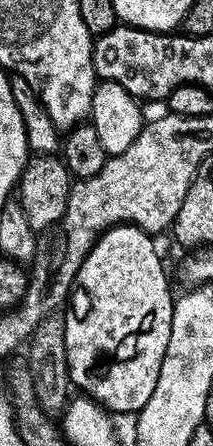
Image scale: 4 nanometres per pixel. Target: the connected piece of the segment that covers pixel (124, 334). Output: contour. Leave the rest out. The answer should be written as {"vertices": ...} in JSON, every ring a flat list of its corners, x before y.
{"vertices":[[120,225,111,228,110,231,103,232,103,235,95,242,95,248,91,250,87,259,84,261,79,275,75,279,74,290,69,296,69,308,71,307,71,316,66,316,65,333,65,353,68,354,68,377,70,382,80,387,82,394,88,399,106,407,112,413,127,415,138,413,143,410,147,402,153,397,154,390,157,389,157,381,161,373,163,358,167,353,167,346,171,337,171,322,173,321,173,311,175,309,175,299,171,295,171,283,167,280,167,271,163,268,163,259,159,256,159,251,155,248,156,240,148,235,146,231,142,231,140,227,132,227,130,225]]}

